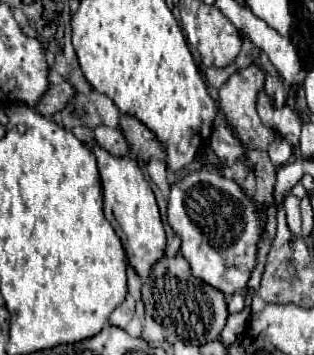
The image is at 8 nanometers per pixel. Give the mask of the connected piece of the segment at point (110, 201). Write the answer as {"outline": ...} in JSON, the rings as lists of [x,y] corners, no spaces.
{"outline":[[[88,140],[86,146],[94,152],[94,156],[98,160],[98,170],[100,170],[102,190],[104,190],[106,220],[114,226],[116,234],[120,236],[126,256],[128,256],[128,264],[134,266],[138,276],[144,280],[144,276],[148,276],[152,264],[164,256],[164,246],[166,246],[166,234],[164,234],[164,226],[162,226],[162,218],[160,218],[160,212],[156,206],[154,192],[148,186],[148,182],[144,180],[142,170],[136,160],[132,160],[130,156],[116,158],[110,152],[106,152],[104,148],[100,148],[94,140]]]}

